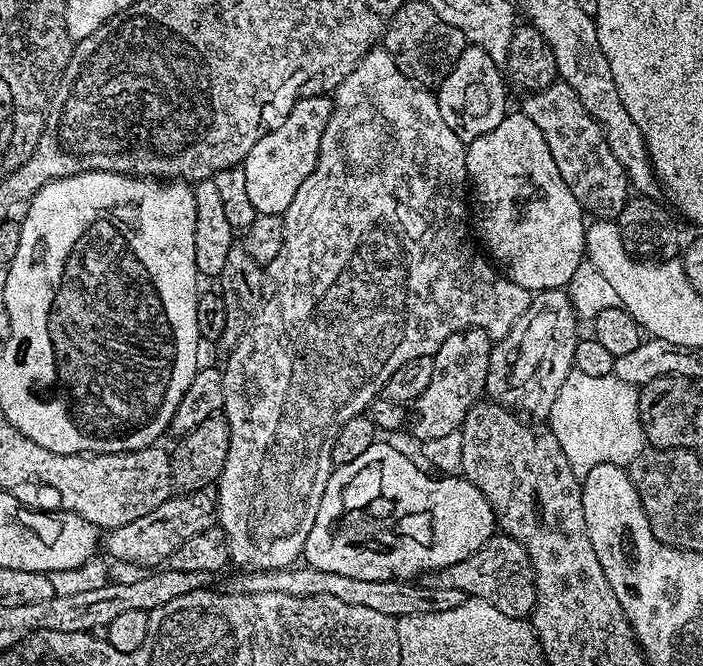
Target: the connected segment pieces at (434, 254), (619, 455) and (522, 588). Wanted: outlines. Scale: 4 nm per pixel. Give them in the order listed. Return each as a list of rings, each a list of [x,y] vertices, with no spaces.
[[[383,46],[373,47],[372,51],[356,63],[356,69],[336,87],[332,96],[330,122],[326,122],[326,130],[322,134],[318,162],[310,178],[306,178],[306,182],[298,186],[294,202],[290,202],[283,214],[284,241],[282,250],[278,250],[278,258],[274,258],[274,262],[264,268],[262,303],[252,325],[234,346],[234,350],[227,353],[225,360],[228,361],[222,364],[222,415],[228,422],[230,446],[215,489],[216,518],[220,531],[228,539],[228,555],[233,565],[241,564],[239,567],[244,570],[292,568],[303,557],[310,526],[314,526],[314,518],[318,518],[318,506],[322,506],[322,498],[328,491],[328,480],[332,476],[334,438],[338,438],[338,430],[342,430],[342,426],[346,426],[350,418],[361,415],[383,393],[386,382],[390,382],[390,374],[394,374],[398,366],[410,362],[410,358],[432,356],[440,349],[442,342],[450,338],[450,334],[461,332],[464,328],[480,328],[493,342],[501,340],[503,336],[510,334],[514,322],[518,322],[518,318],[526,314],[533,293],[527,292],[522,286],[518,286],[518,282],[499,271],[497,265],[478,247],[470,231],[469,196],[468,149],[465,141],[460,140],[458,134],[450,130],[450,126],[446,126],[435,95],[425,85],[416,84],[406,74],[402,74],[394,58],[390,58]]]
[[[573,370],[566,378],[566,382],[562,382],[562,390],[558,390],[558,398],[554,398],[554,406],[546,418],[546,423],[552,429],[554,438],[558,438],[558,446],[562,454],[566,454],[566,462],[570,462],[575,476],[583,478],[599,464],[631,465],[632,460],[644,451],[646,441],[638,410],[639,397],[637,385],[622,382],[613,375],[590,378],[590,374]]]
[[[494,534],[470,558],[454,562],[439,572],[433,572],[430,582],[434,586],[450,586],[462,590],[465,597],[474,599],[481,605],[502,610],[510,618],[528,620],[536,605],[536,575],[530,562],[530,554],[520,545],[519,540],[503,534]]]

